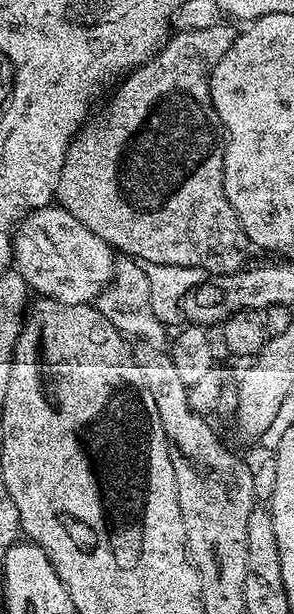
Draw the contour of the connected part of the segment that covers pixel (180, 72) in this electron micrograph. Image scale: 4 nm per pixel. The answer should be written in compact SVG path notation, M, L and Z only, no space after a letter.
M218 22L215 26L207 26L206 28L187 28L174 31L172 33L174 36L171 37L172 35L170 35L156 49L155 54L146 59L144 64L138 64L136 68L132 69L122 79L126 80L122 82L121 89L114 96L109 113L105 116L105 121L95 125L94 128L86 127L69 145L55 193L56 203L60 207L66 208L84 228L91 230L91 234L103 238L103 242L107 242L109 247L116 250L120 255L132 256L134 260L145 264L191 266L213 278L232 276L234 272L242 271L246 267L245 255L251 252L247 234L243 230L233 207L227 202L227 194L223 186L223 162L225 161L223 136L219 131L217 112L213 109L213 99L209 89L210 72L223 58L223 54L227 54L227 50L231 50L233 39L239 35L238 29L233 29L231 25L225 23Z

